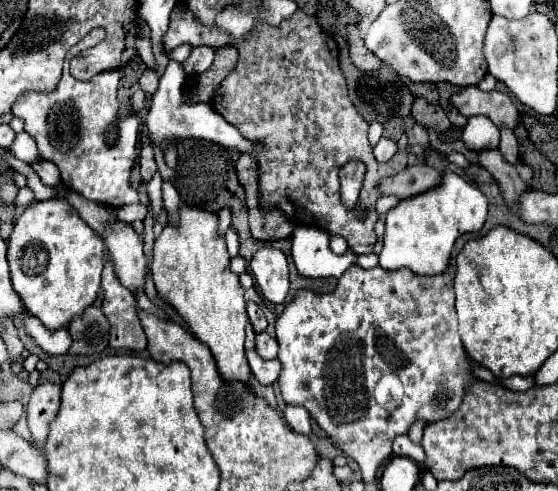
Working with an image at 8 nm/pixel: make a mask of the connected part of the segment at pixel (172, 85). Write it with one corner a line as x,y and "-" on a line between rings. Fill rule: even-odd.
169,60
169,66
159,82
159,90
153,94
153,100
151,100
149,112
147,112
147,120
145,120
153,142
165,144
165,142
175,142
179,138
203,138
203,140
225,144
229,148
237,148
239,152
247,152
247,154
263,152
263,144
245,140
239,134
239,130
233,124
229,124
225,118
221,118
217,112
213,112
213,108
209,104
187,104
183,98
185,78
187,78
187,74
185,74
183,64
177,60

